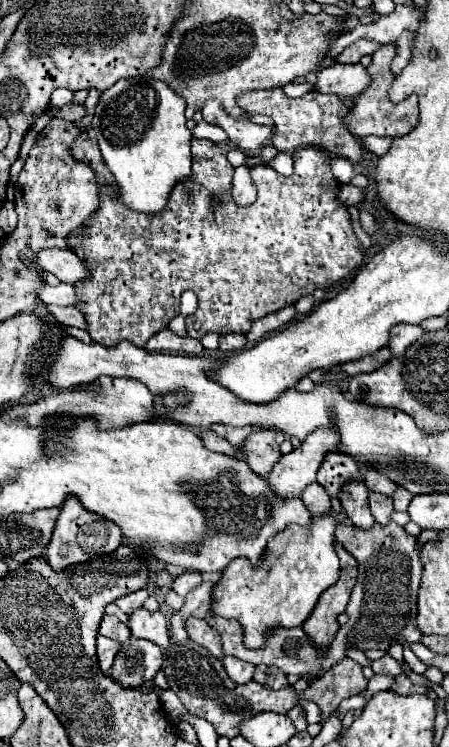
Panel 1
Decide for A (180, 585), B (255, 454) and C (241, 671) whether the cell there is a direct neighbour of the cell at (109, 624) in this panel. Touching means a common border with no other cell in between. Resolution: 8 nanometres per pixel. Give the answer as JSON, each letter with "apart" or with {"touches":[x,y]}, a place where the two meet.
{"A":"apart","B":"apart","C":"apart"}

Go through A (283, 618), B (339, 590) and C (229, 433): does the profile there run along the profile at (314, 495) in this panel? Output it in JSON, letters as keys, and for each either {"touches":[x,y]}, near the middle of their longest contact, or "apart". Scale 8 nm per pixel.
{"A":{"touches":[321,514]},"B":"apart","C":"apart"}

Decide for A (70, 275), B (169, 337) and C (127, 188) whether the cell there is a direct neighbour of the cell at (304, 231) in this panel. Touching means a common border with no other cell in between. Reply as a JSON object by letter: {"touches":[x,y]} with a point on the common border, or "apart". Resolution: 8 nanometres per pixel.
{"A":{"touches":[85,263]},"B":{"touches":[154,334]},"C":{"touches":[171,192]}}

